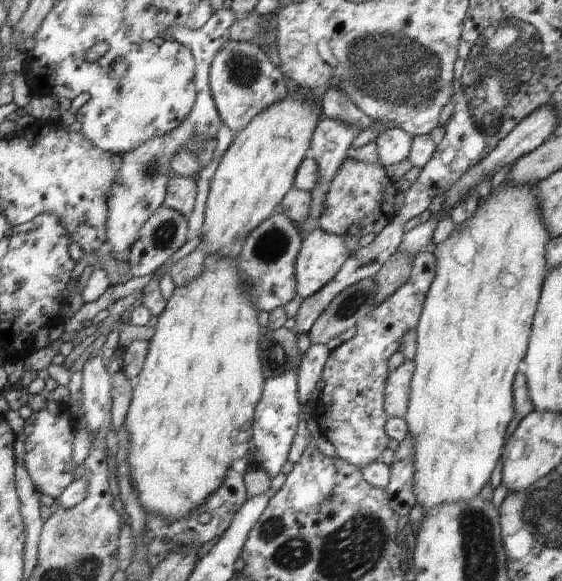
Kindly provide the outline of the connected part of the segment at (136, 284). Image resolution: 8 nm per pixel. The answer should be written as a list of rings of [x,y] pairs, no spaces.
[[[162,268],[162,274],[154,272],[154,274],[148,274],[148,276],[132,276],[132,280],[128,280],[126,284],[112,286],[110,292],[104,292],[98,300],[84,302],[84,306],[82,306],[78,312],[74,312],[72,318],[68,318],[66,322],[62,322],[64,332],[62,332],[62,336],[60,336],[56,342],[52,342],[52,344],[46,346],[44,350],[34,350],[34,352],[24,360],[24,370],[26,370],[26,372],[32,372],[32,374],[36,374],[36,372],[40,372],[40,370],[48,370],[48,366],[52,366],[52,360],[60,354],[60,344],[72,342],[78,332],[86,330],[86,328],[84,328],[84,322],[86,322],[86,320],[92,320],[98,312],[102,312],[106,306],[112,306],[112,304],[118,302],[120,298],[126,298],[128,294],[132,294],[132,292],[136,292],[136,290],[142,292],[156,276],[162,278],[166,272],[168,272],[168,270]]]

